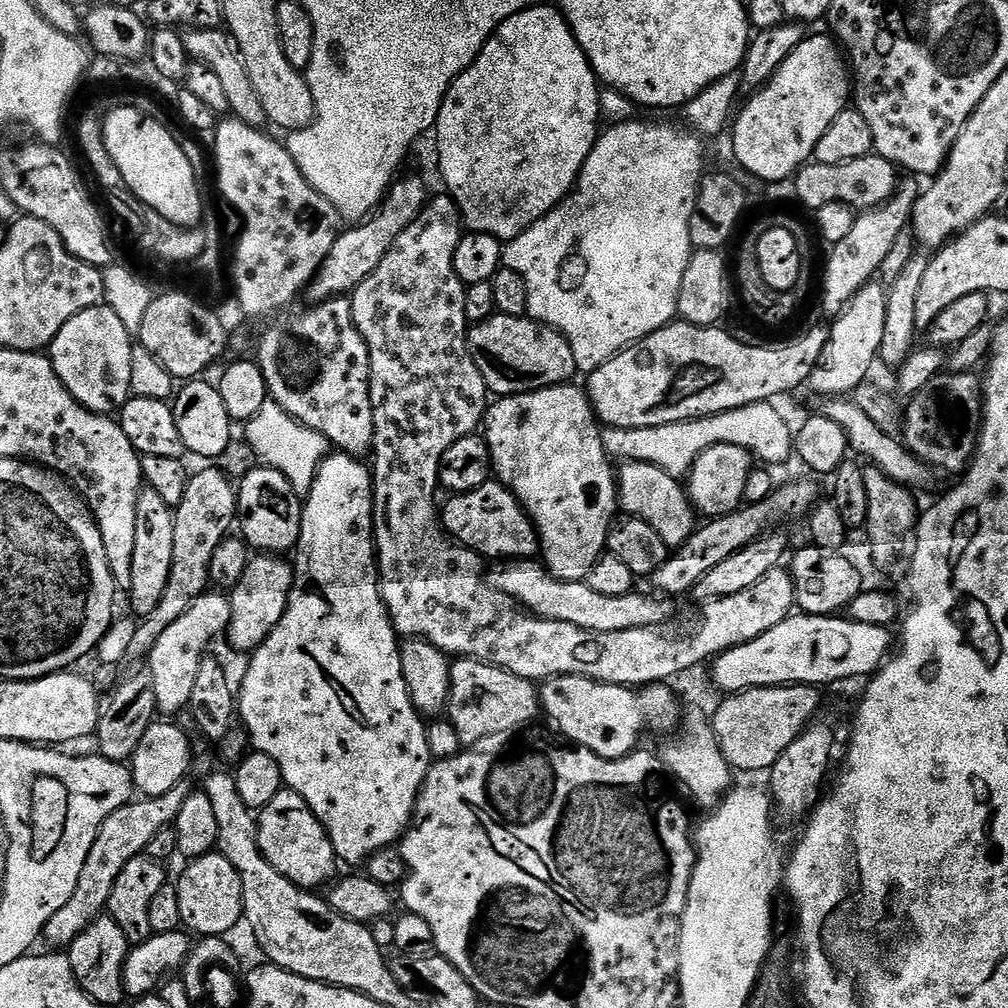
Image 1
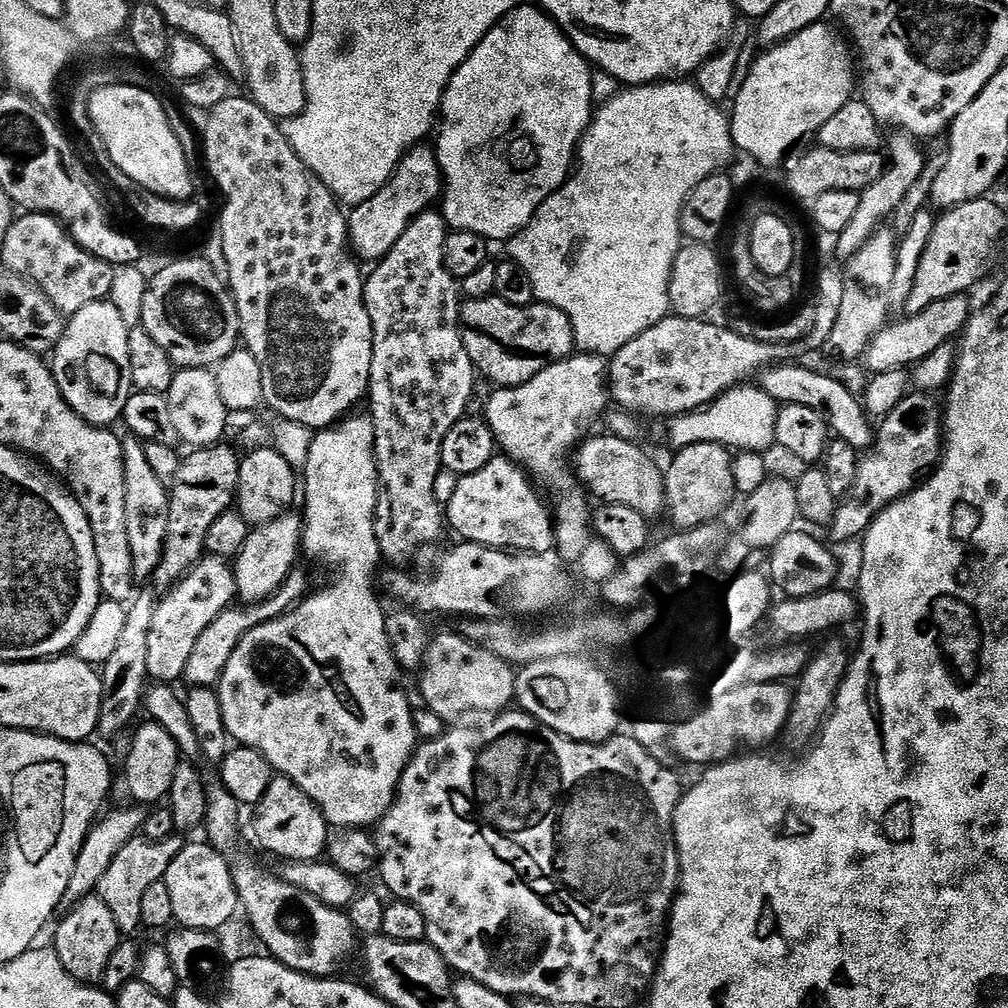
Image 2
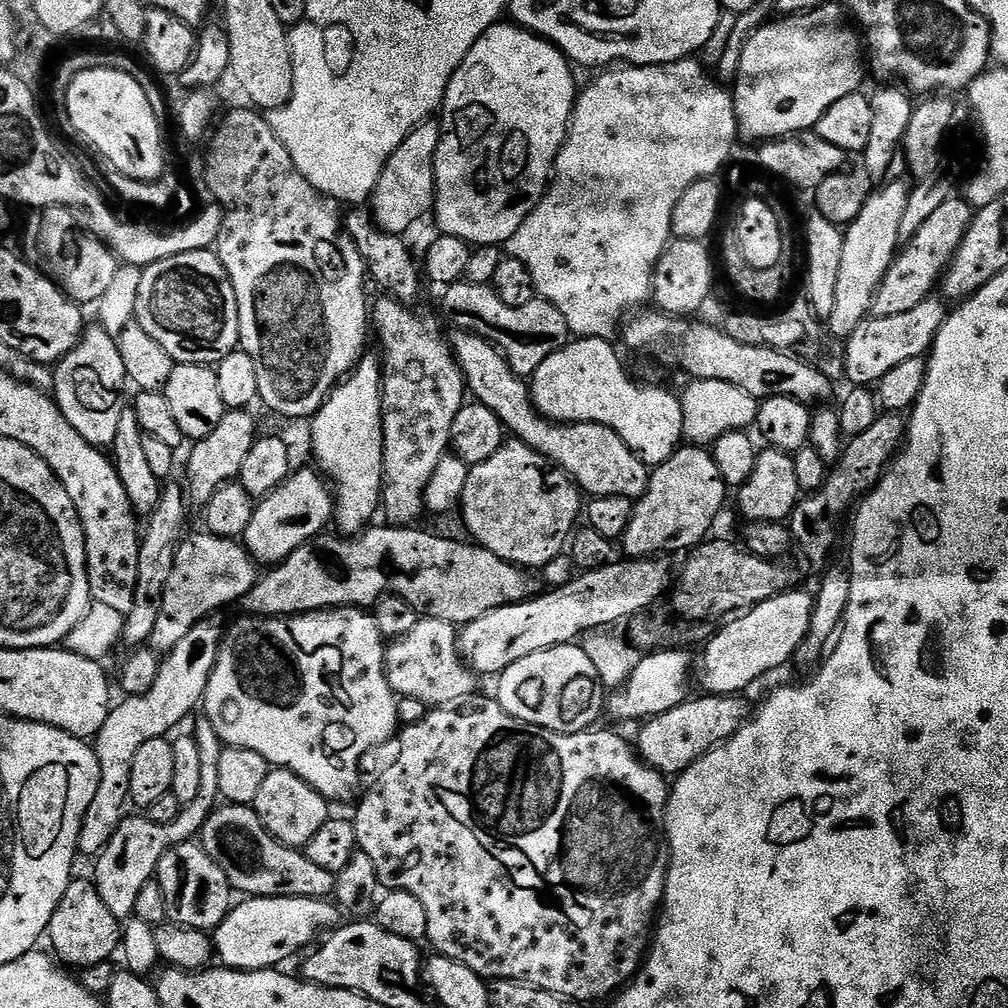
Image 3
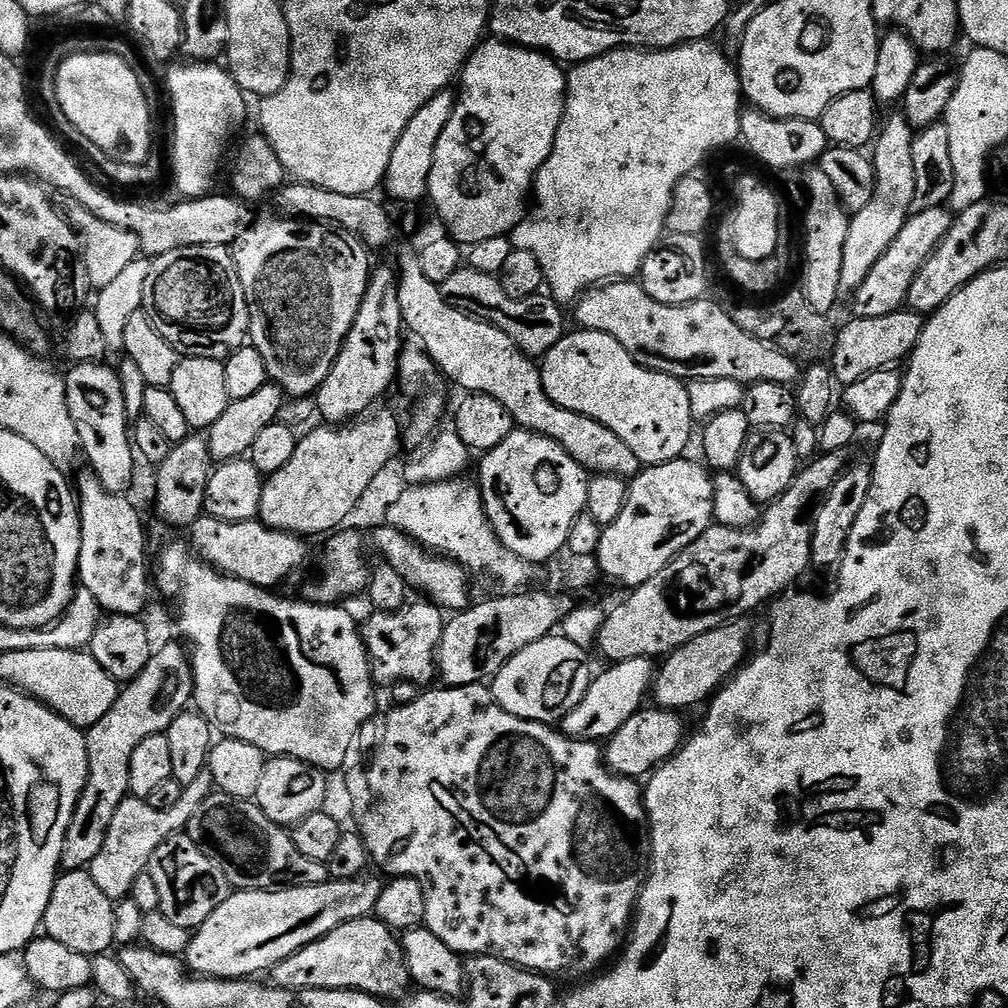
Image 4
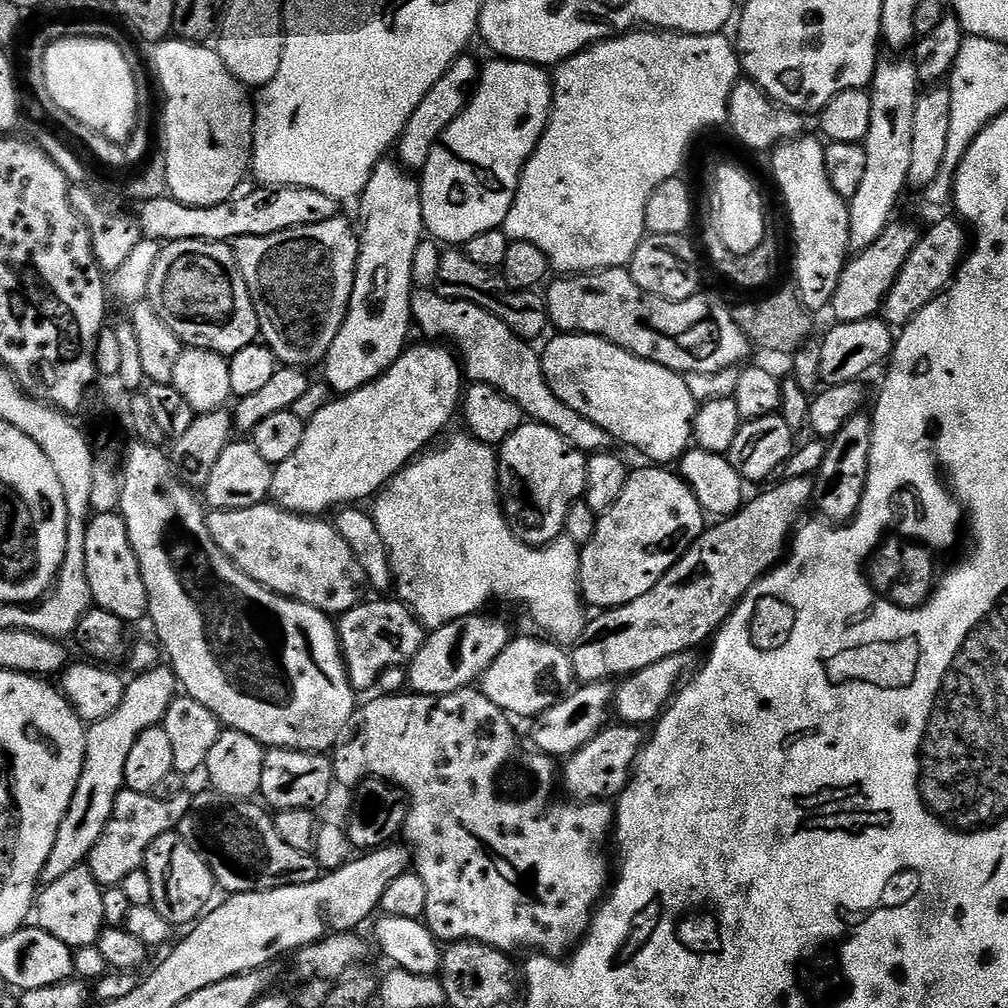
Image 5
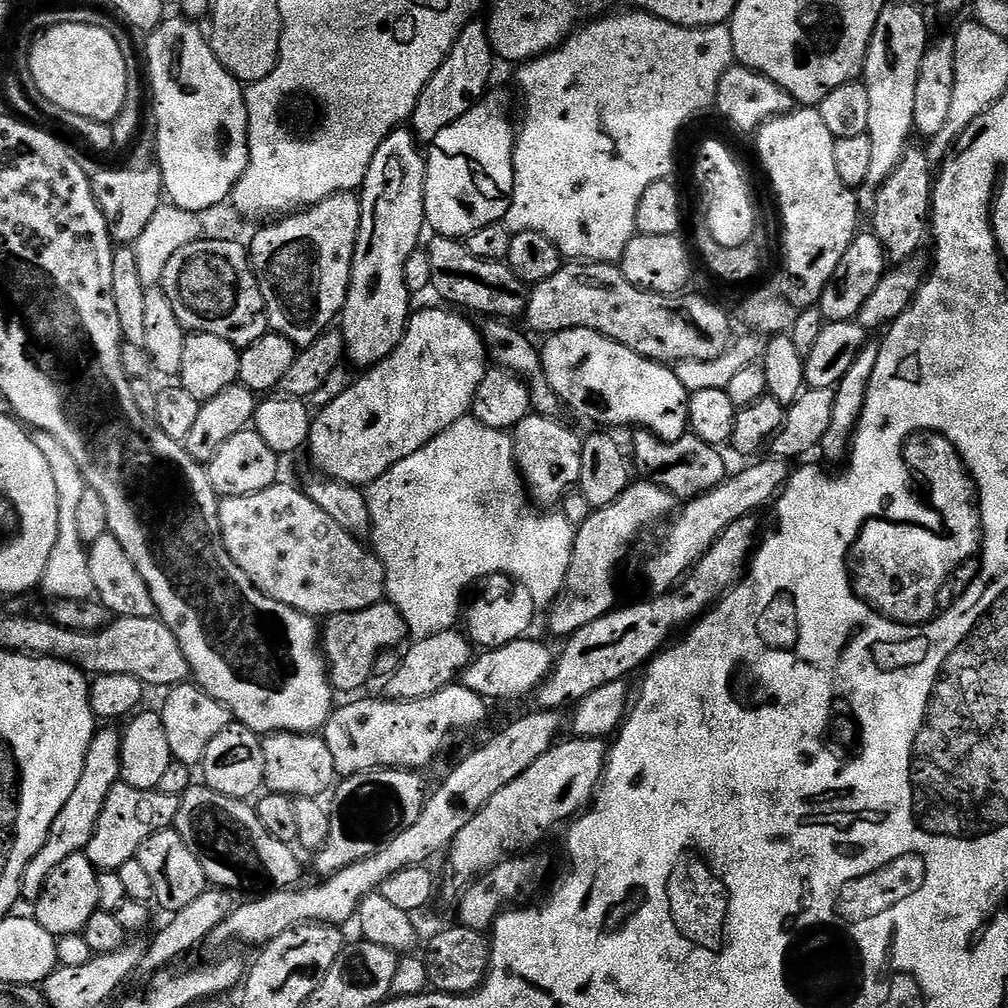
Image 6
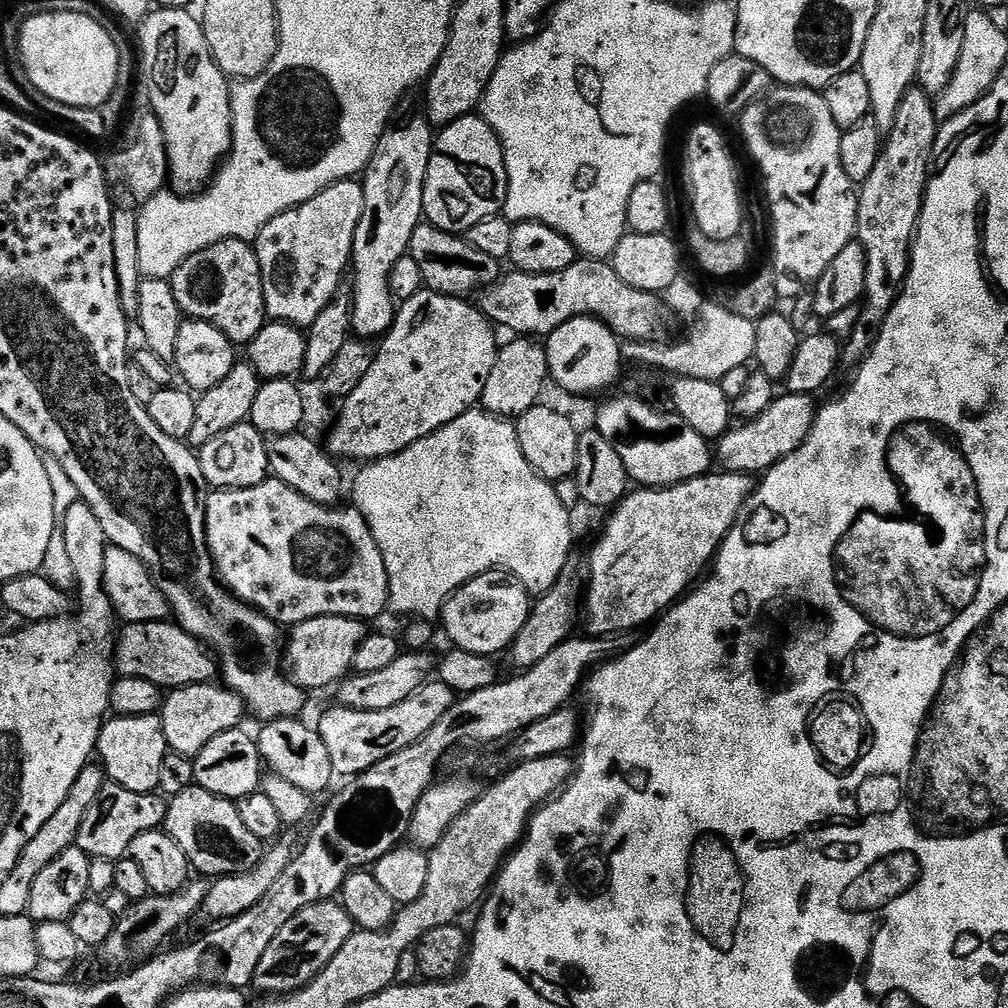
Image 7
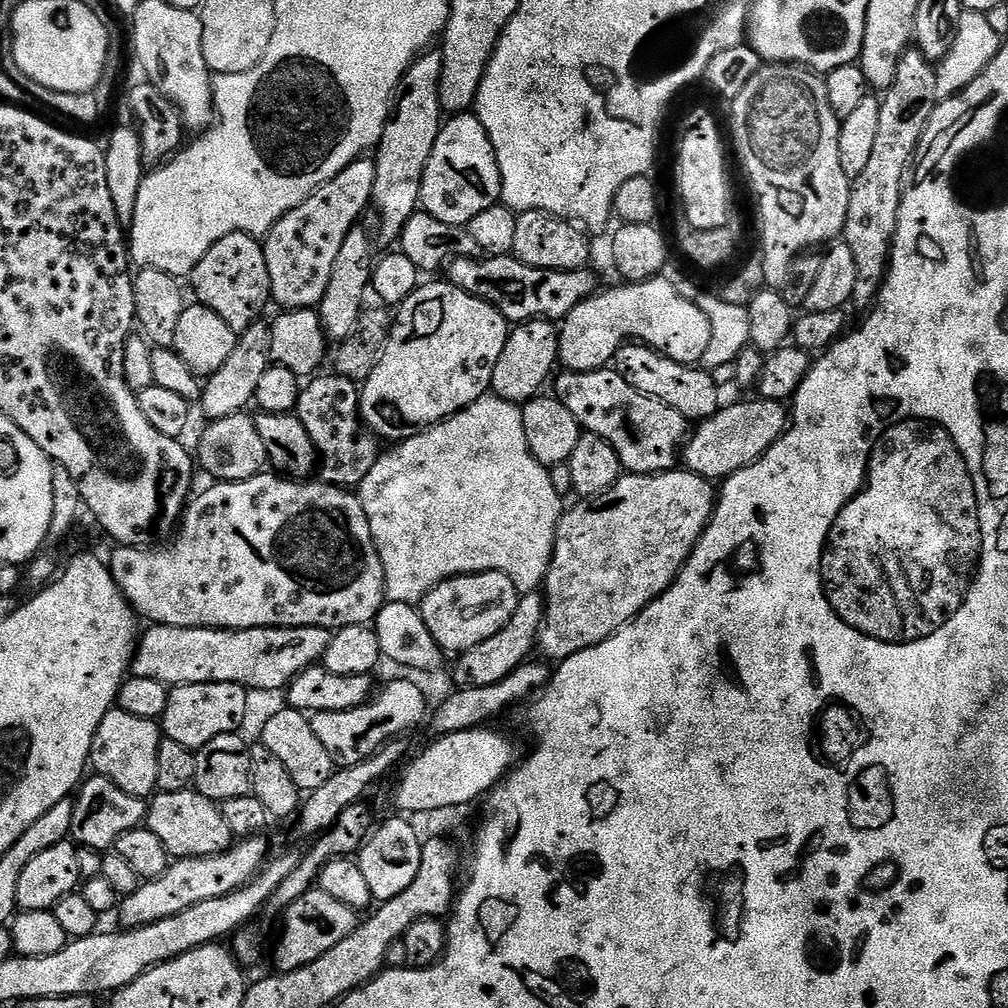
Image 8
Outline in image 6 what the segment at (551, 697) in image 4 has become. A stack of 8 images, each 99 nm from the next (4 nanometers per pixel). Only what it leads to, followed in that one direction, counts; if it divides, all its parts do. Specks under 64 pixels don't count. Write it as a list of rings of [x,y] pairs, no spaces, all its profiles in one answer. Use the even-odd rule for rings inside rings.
[[[519,639],[501,648],[489,648],[473,655],[472,661],[464,667],[462,682],[467,688],[474,690],[474,694],[484,697],[489,702],[516,700],[519,696],[531,697],[547,680],[554,663],[554,652],[546,645],[530,639]]]

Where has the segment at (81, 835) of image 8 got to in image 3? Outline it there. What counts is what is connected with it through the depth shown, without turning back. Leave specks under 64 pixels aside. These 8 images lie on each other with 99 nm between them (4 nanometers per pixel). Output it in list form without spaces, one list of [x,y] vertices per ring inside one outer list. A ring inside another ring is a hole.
[[[200,718],[197,722],[194,735],[198,742],[198,750],[202,754],[202,790],[198,790],[198,798],[194,798],[194,802],[185,804],[178,818],[174,818],[174,822],[166,822],[166,826],[158,826],[158,822],[150,822],[144,814],[125,815],[120,821],[114,838],[110,838],[104,851],[95,857],[96,889],[98,894],[102,894],[102,902],[106,902],[110,914],[114,914],[114,918],[118,921],[127,922],[136,915],[138,894],[142,886],[146,886],[146,882],[154,879],[164,855],[174,846],[189,843],[199,833],[206,818],[217,808],[218,801],[221,799],[218,790],[218,760],[224,753],[225,745],[212,723],[206,718]]]

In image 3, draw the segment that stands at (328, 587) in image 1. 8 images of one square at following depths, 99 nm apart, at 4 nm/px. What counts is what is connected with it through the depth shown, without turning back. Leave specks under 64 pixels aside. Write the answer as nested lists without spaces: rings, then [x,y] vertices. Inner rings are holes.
[[[365,354],[355,368],[333,388],[324,405],[311,417],[312,452],[316,455],[319,471],[334,489],[334,524],[341,533],[359,534],[373,523],[382,508],[384,490],[384,370],[379,355]],[[329,608],[323,612],[305,612],[298,616],[249,616],[241,615],[236,625],[229,627],[220,643],[220,653],[216,669],[210,674],[210,682],[206,686],[206,694],[202,701],[202,712],[214,726],[221,741],[230,748],[245,748],[262,754],[269,765],[286,768],[298,774],[318,794],[322,794],[329,802],[348,800],[357,795],[356,787],[360,784],[360,756],[364,756],[375,744],[384,744],[395,737],[398,732],[398,699],[388,681],[388,671],[384,668],[386,638],[378,630],[378,622],[371,611],[362,608]]]

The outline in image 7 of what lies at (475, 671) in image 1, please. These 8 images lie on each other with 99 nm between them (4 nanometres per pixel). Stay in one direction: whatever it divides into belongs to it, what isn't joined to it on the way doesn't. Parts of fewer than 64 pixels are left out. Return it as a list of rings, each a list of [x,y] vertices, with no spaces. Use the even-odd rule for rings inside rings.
[[[323,616],[293,624],[289,632],[292,633],[286,636],[287,675],[300,688],[311,690],[331,689],[353,671],[354,654],[358,654],[358,646],[369,636],[370,628],[365,621],[349,616]]]

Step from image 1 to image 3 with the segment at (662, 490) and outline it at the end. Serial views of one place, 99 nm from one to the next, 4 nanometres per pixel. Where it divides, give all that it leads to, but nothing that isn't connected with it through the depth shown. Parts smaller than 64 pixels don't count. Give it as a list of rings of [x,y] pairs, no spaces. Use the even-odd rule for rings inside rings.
[[[453,331],[450,336],[452,353],[456,355],[456,361],[460,364],[460,369],[464,375],[464,383],[467,391],[472,392],[477,401],[494,410],[498,418],[504,424],[505,429],[515,439],[522,441],[530,450],[538,450],[551,464],[558,465],[559,468],[572,480],[576,481],[576,487],[581,493],[589,497],[594,496],[625,496],[633,502],[644,495],[648,488],[648,477],[650,475],[649,465],[644,465],[640,461],[640,456],[631,448],[629,441],[623,436],[619,436],[613,428],[607,428],[605,424],[558,424],[555,420],[544,416],[536,409],[532,403],[529,385],[525,377],[517,376],[513,372],[510,362],[500,353],[496,345],[491,344],[486,338],[476,336],[473,332]]]

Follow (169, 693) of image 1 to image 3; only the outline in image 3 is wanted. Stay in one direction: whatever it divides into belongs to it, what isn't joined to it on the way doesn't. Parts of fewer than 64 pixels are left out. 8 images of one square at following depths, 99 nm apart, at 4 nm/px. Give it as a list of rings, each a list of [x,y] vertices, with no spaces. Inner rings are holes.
[[[207,530],[201,532],[201,536],[185,535],[180,542],[180,549],[176,551],[174,571],[170,573],[166,595],[162,598],[162,614],[158,614],[150,641],[157,653],[168,653],[178,646],[178,642],[182,642],[182,638],[186,638],[186,634],[190,634],[190,630],[194,630],[198,621],[209,619],[215,613],[212,611],[223,604],[235,605],[256,585],[257,561],[253,560],[239,539],[215,536]]]

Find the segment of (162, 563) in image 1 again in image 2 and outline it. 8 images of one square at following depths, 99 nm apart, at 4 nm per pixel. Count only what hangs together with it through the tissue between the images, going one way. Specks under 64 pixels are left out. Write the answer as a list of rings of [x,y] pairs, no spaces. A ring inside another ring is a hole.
[[[128,434],[123,437],[124,449],[122,462],[126,470],[126,530],[130,537],[130,556],[134,558],[134,575],[137,581],[148,582],[153,579],[158,566],[162,562],[162,550],[166,529],[170,523],[169,485],[154,474],[150,461],[146,458],[144,441]]]

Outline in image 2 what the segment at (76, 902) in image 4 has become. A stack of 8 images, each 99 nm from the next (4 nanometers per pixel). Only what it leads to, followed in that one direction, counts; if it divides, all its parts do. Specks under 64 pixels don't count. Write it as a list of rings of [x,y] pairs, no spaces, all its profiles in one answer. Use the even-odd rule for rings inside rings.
[[[93,894],[85,900],[79,900],[63,915],[59,917],[60,925],[56,928],[54,941],[58,958],[62,958],[62,966],[66,966],[68,973],[83,984],[95,985],[103,981],[106,966],[110,966],[110,958],[114,958],[114,950],[118,950],[122,939],[118,922],[114,922],[114,914],[110,914],[106,902],[102,902],[98,894]]]

